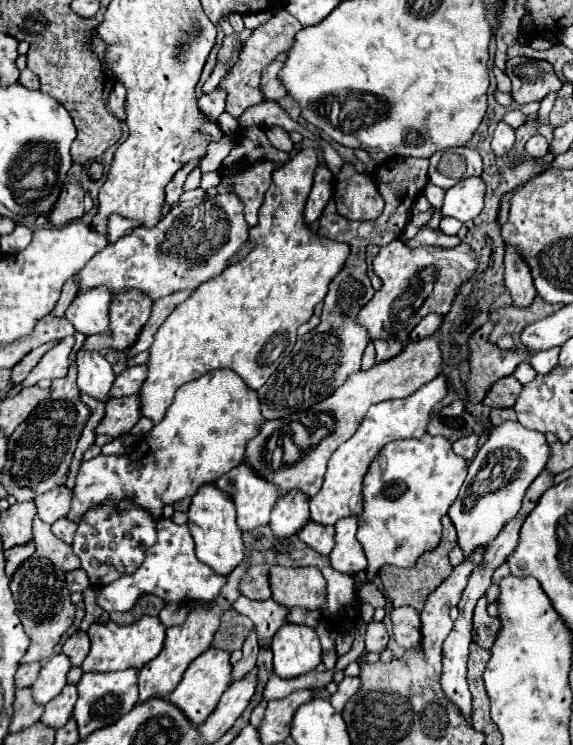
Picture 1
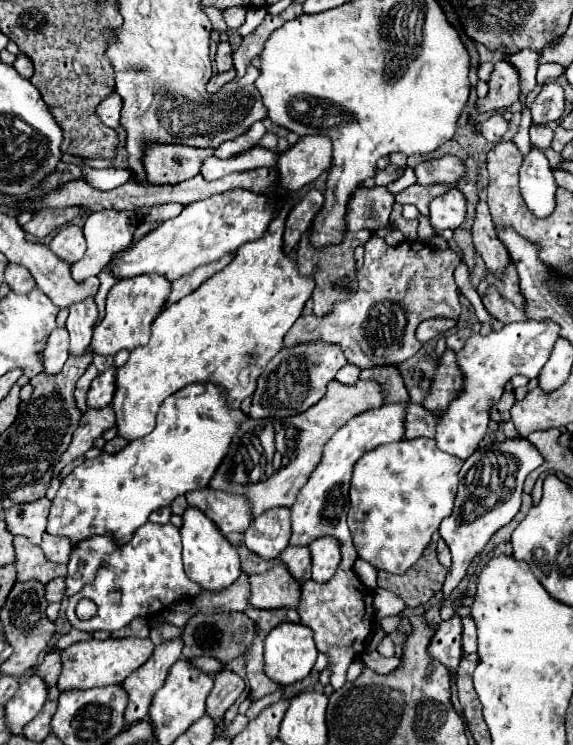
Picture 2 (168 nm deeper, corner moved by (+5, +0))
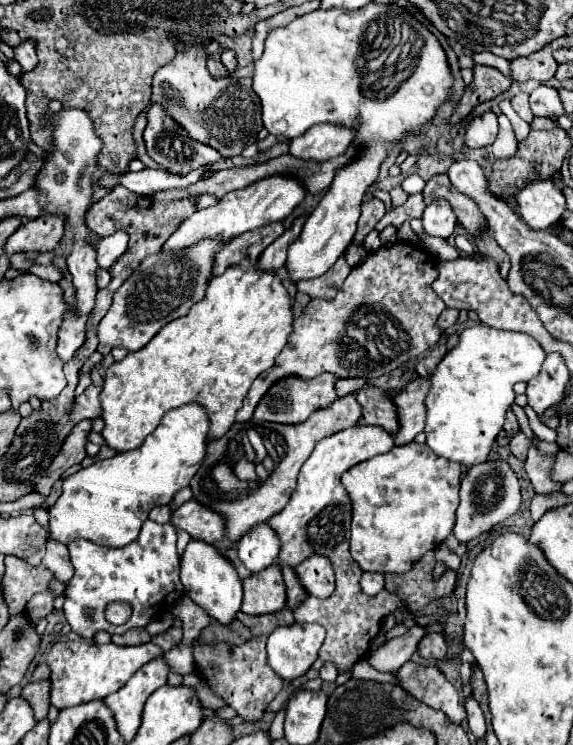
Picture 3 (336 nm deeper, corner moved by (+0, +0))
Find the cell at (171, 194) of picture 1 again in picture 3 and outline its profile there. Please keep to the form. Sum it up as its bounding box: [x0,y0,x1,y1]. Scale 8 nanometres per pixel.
[144,104,220,174]

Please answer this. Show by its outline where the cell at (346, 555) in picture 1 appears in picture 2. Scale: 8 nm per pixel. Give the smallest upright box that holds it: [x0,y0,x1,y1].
[309,538,341,582]

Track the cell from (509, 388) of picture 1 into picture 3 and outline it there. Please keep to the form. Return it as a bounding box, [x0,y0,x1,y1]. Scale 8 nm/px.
[496,410,520,446]

